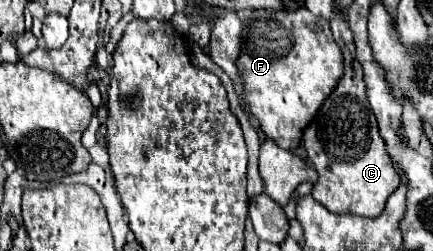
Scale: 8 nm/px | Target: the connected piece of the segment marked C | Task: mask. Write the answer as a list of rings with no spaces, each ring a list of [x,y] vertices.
[[[332,16],[332,32],[338,48],[344,54],[344,74],[332,94],[324,100],[316,118],[304,128],[302,144],[308,152],[308,162],[318,172],[318,182],[312,188],[312,198],[334,214],[378,216],[386,198],[400,186],[398,170],[394,168],[386,144],[378,132],[376,116],[366,100],[364,72],[358,60],[352,58],[352,32],[342,16]]]

